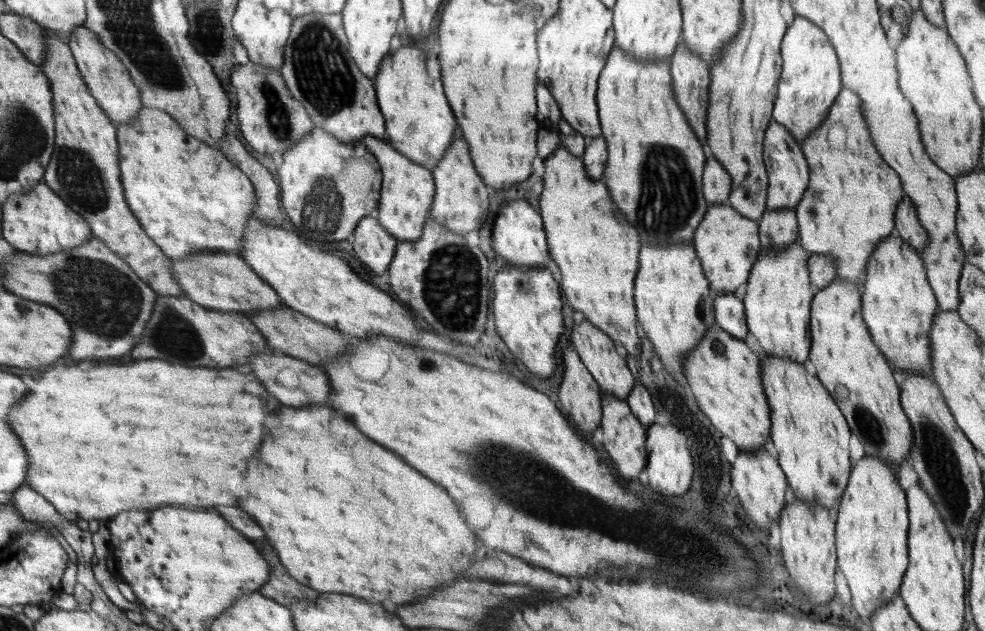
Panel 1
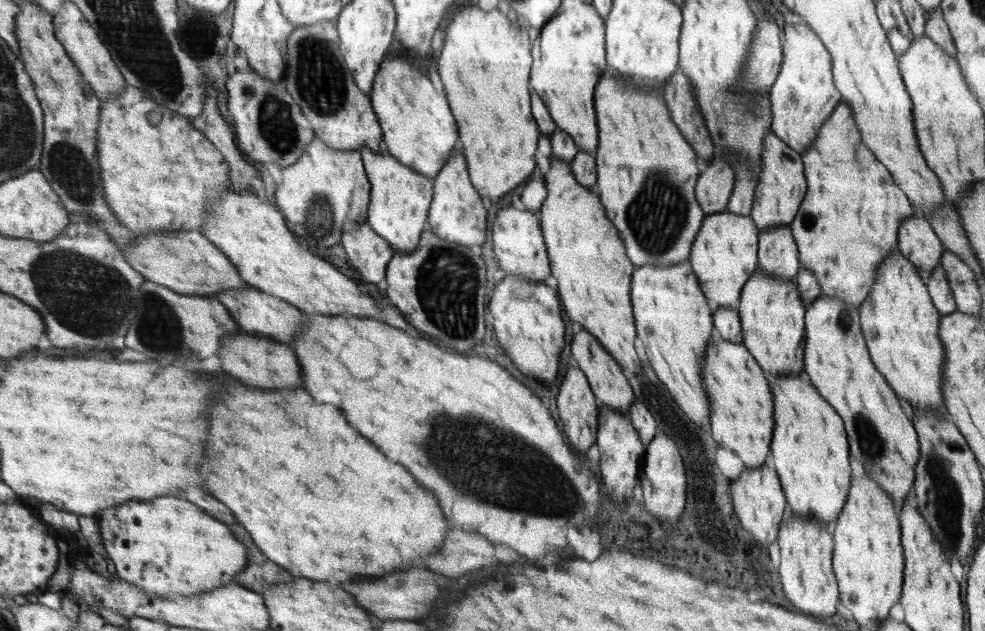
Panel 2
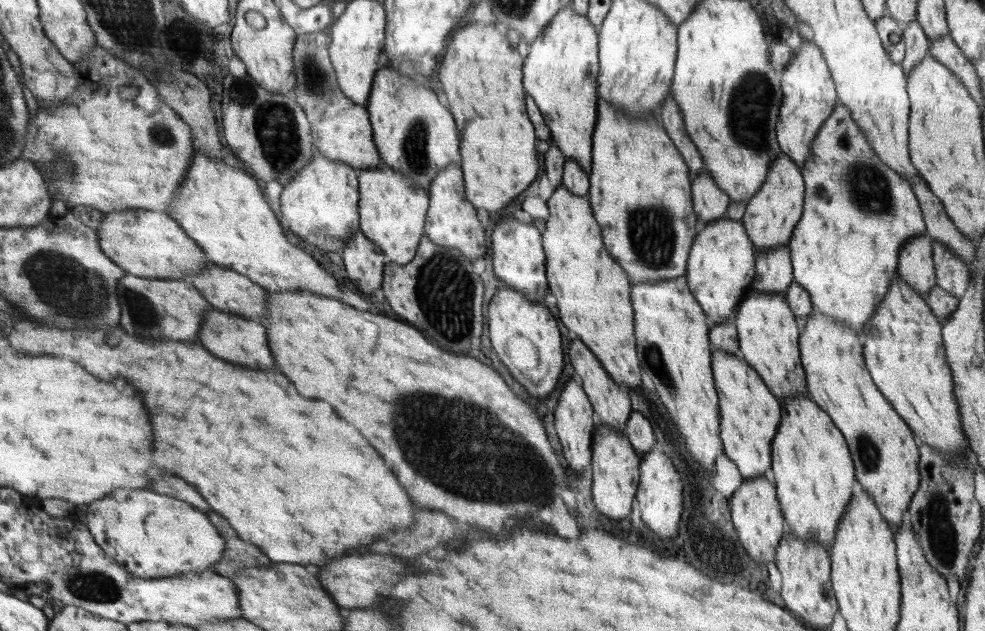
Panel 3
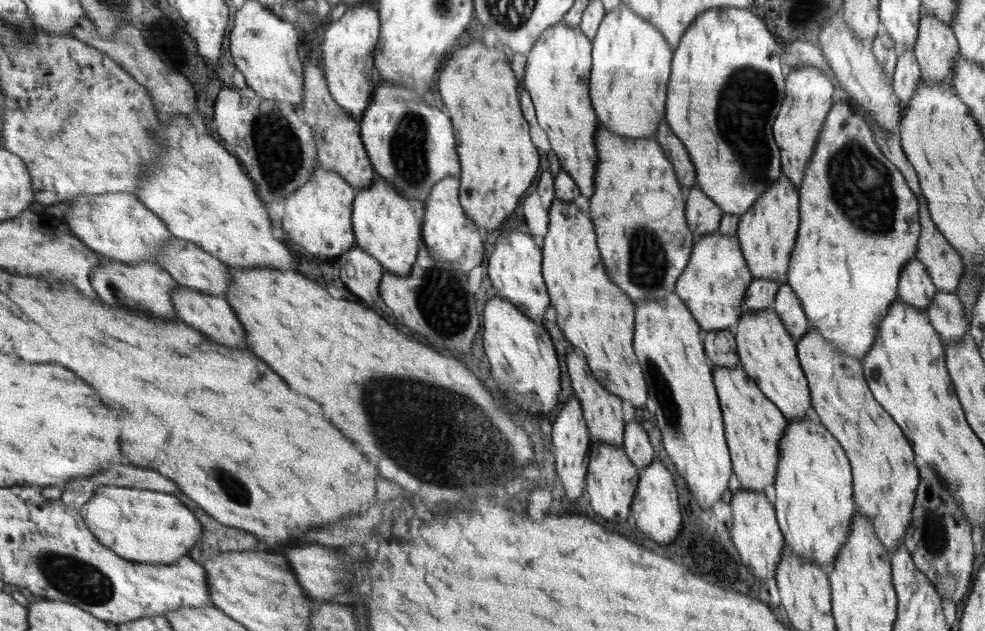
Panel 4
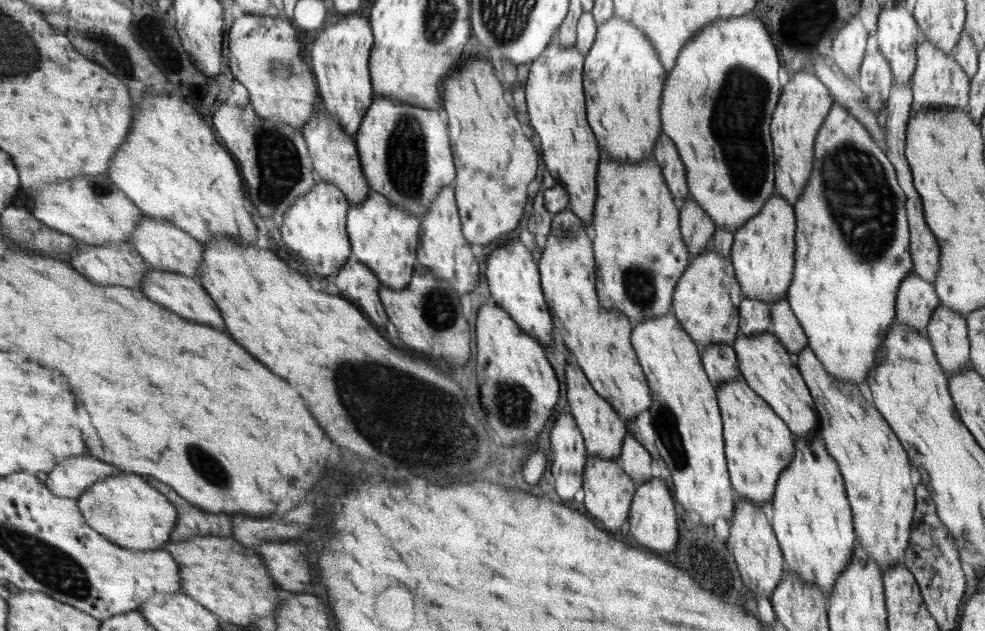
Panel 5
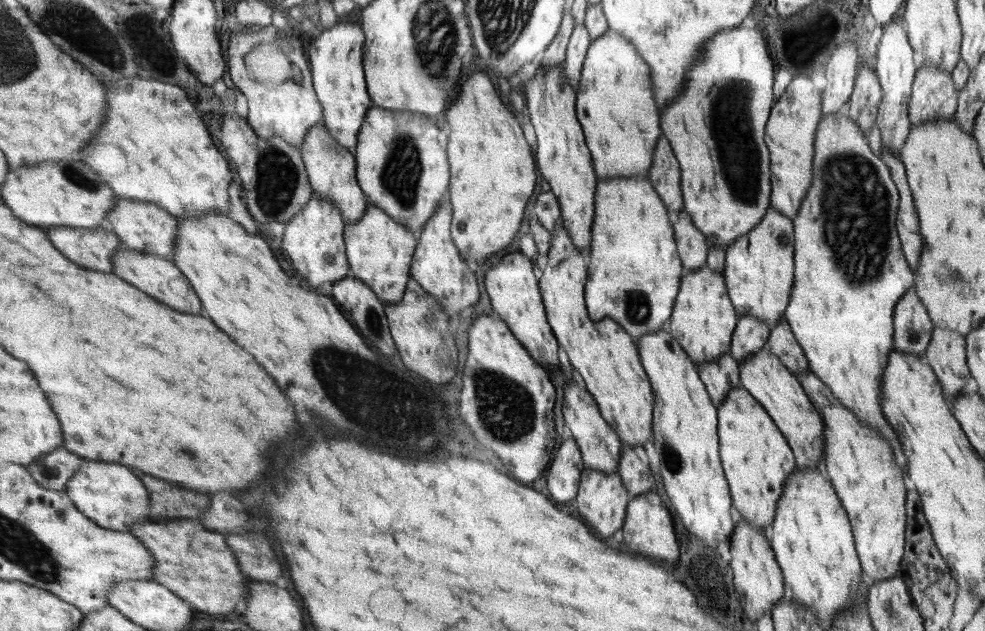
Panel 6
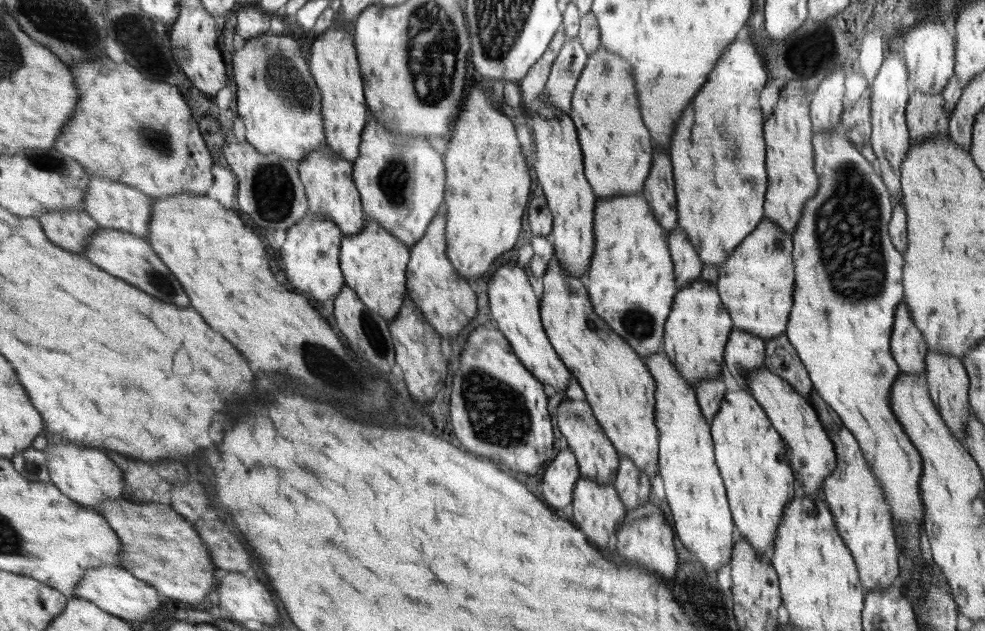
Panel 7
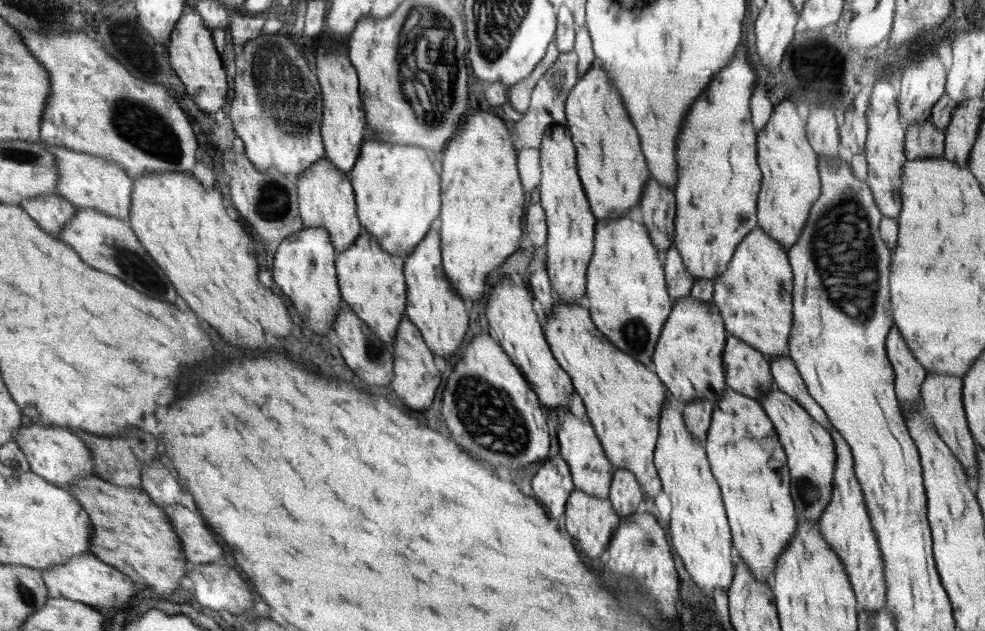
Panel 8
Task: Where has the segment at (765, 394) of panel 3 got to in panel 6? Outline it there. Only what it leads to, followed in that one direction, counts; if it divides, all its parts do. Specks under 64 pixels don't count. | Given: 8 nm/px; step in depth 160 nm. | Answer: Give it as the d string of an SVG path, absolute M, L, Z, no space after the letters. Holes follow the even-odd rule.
M744 387L730 389L717 409L719 455L733 506L748 524L764 531L773 522L778 499L796 470L795 456L772 417Z

